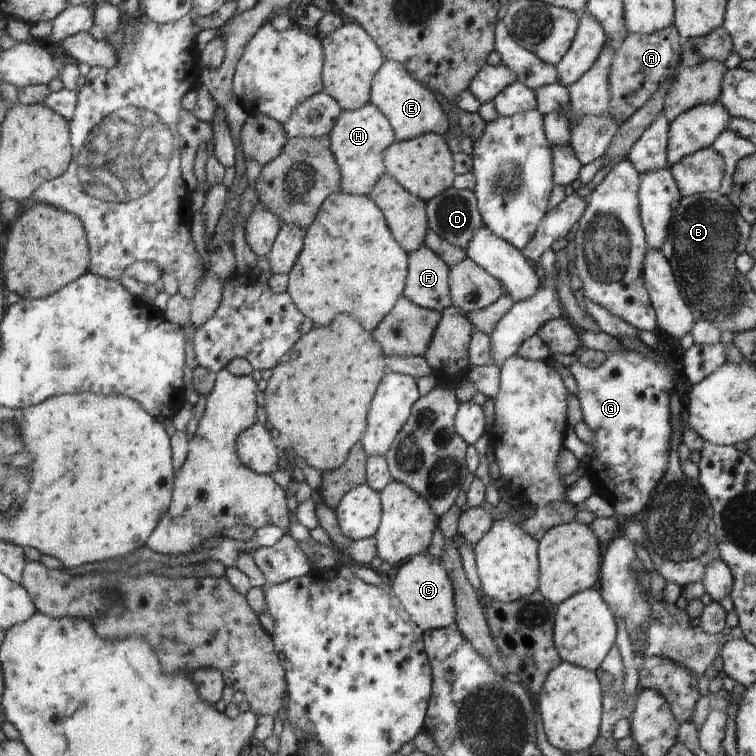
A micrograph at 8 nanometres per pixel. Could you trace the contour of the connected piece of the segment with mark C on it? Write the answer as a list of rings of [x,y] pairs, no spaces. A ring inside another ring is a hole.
[[[425,552],[420,556],[404,561],[396,577],[390,582],[391,592],[403,603],[414,620],[424,632],[443,629],[455,622],[458,609],[455,607],[455,590],[452,590],[450,574],[446,574],[441,558]]]

